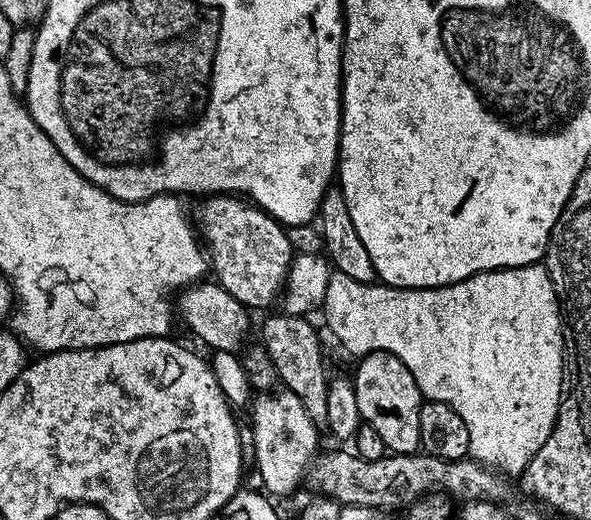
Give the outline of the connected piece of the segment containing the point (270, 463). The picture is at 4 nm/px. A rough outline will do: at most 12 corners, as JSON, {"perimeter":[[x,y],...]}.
{"perimeter":[[287,390],[251,401],[263,491],[288,496],[317,455],[318,425]]}

